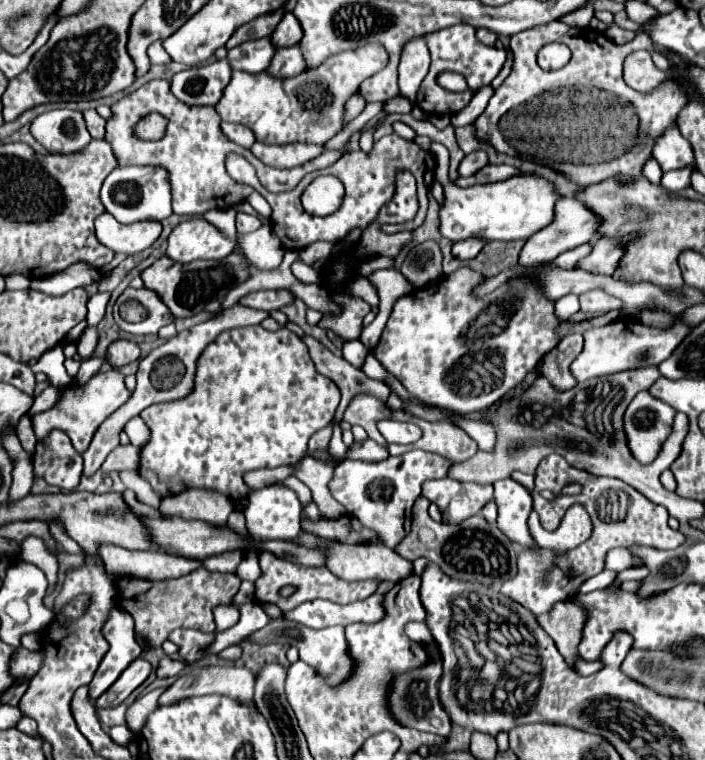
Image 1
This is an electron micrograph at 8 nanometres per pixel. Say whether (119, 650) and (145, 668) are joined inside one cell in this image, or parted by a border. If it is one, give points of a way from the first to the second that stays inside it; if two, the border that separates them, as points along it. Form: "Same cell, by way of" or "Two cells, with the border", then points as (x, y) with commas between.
Two cells, with the border (95, 701), (100, 696), (103, 696), (104, 692), (107, 692), (116, 683), (116, 680), (119, 680), (124, 670), (136, 658), (140, 657)

